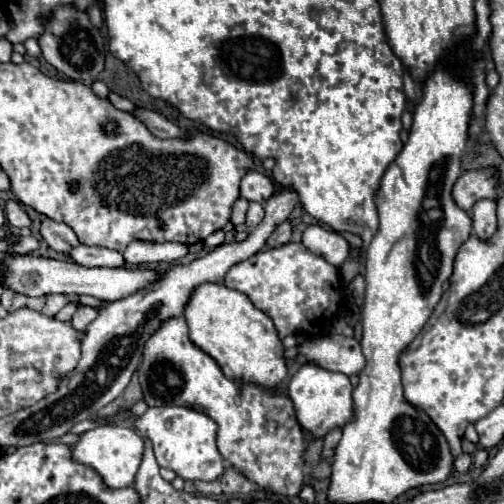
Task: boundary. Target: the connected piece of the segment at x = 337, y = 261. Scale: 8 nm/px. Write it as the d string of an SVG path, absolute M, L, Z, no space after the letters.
M314 223L308 225L306 231L302 233L302 243L316 255L320 255L322 259L326 259L328 263L340 267L346 257L350 255L350 247L346 243L346 239L342 235L338 235L336 231L328 231L322 225Z

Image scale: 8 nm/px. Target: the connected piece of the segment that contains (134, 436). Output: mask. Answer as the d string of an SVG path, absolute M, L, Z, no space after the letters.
M100 425L80 435L78 443L72 447L72 459L94 469L108 487L120 489L120 487L130 487L134 483L134 475L142 461L142 451L144 451L144 441L134 429L120 425Z

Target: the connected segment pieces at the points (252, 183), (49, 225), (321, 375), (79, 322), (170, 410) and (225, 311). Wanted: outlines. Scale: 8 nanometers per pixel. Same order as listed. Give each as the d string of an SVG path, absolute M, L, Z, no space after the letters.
M250 171L240 183L240 195L248 201L264 203L274 193L274 183L270 177L258 171Z
M52 219L42 221L40 235L42 235L42 239L48 243L48 247L52 251L62 253L62 255L70 253L70 249L80 245L76 233L66 223L58 223L58 221L52 221Z
M306 363L300 371L290 379L288 395L294 401L296 417L302 429L306 429L314 439L324 439L330 431L342 429L350 417L354 417L354 401L352 401L352 385L350 379L342 373L326 371L318 365Z
M80 307L76 313L74 313L74 317L72 317L72 327L74 329L78 329L78 331L82 331L90 321L94 321L94 317L98 315L98 311L94 309L94 307Z
M168 405L168 407L150 407L140 419L132 419L130 413L112 417L112 421L118 421L118 419L130 419L138 429L138 433L142 437L148 437L154 443L158 465L176 471L178 477L190 479L190 481L196 481L196 479L214 481L222 475L224 459L216 449L216 423L202 411L180 407L180 405Z
M202 283L190 295L184 319L190 329L190 341L208 353L222 367L226 377L258 383L262 387L276 387L286 377L286 365L282 359L284 347L278 339L276 327L244 293L230 289L224 283Z

